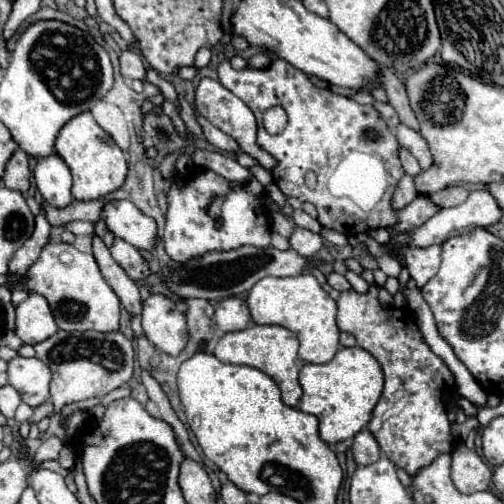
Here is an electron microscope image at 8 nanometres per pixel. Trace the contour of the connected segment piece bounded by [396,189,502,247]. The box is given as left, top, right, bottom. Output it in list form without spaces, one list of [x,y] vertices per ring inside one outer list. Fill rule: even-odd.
[[[476,189],[476,191],[470,191],[468,199],[462,205],[450,207],[450,209],[440,209],[434,217],[430,217],[414,233],[400,233],[396,237],[396,243],[408,243],[408,245],[414,245],[414,247],[428,247],[432,243],[444,243],[446,239],[460,235],[462,229],[466,229],[466,231],[472,231],[472,229],[478,229],[478,227],[488,229],[488,227],[496,225],[500,221],[500,217],[502,217],[502,209],[500,209],[498,201],[492,197],[492,193],[486,191],[486,189]]]

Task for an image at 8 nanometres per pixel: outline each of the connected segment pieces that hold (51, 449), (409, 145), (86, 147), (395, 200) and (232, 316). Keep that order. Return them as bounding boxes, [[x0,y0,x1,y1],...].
[[33,437,64,462],[394,125,432,171],[56,111,128,201],[392,175,418,211],[214,297,250,333]]

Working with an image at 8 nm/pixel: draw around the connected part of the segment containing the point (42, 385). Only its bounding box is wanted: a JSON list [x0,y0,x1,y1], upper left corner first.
[8,357,50,407]

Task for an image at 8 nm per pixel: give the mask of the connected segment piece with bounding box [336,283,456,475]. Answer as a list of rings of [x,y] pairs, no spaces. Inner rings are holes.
[[[370,283],[366,293],[356,293],[354,289],[342,291],[336,303],[338,329],[352,333],[356,341],[360,339],[358,345],[372,353],[384,371],[384,391],[374,407],[368,429],[376,437],[382,453],[408,475],[414,475],[424,465],[430,465],[434,457],[450,453],[454,447],[446,405],[440,395],[452,391],[456,379],[448,365],[426,345],[414,313],[406,307],[382,307],[374,283]]]

